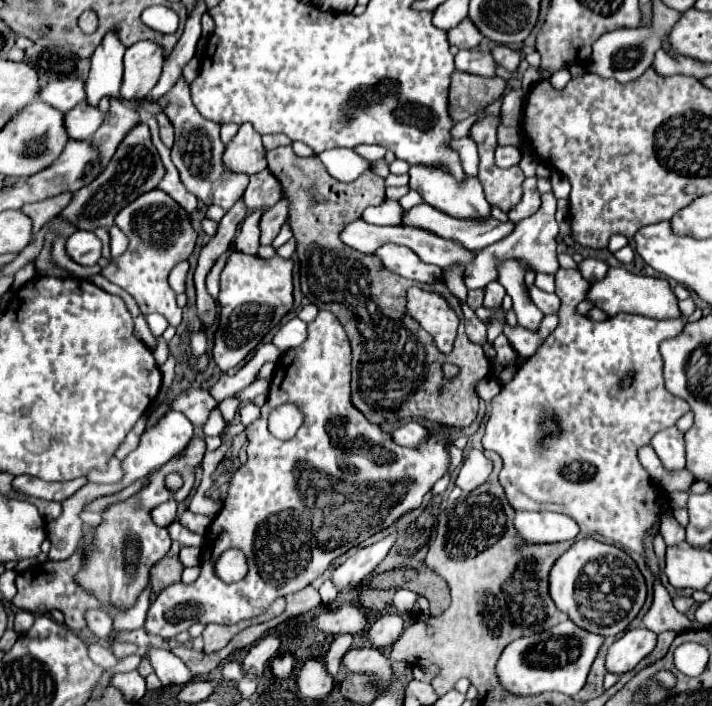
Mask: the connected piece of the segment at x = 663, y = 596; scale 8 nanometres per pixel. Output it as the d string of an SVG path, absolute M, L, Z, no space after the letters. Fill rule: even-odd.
M661 580L655 582L655 596L649 612L643 616L643 626L649 628L655 634L661 634L665 630L673 632L689 632L691 624L685 614L679 614L671 602L669 592L661 584Z

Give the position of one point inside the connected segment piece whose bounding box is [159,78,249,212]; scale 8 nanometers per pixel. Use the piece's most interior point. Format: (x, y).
(198, 152)

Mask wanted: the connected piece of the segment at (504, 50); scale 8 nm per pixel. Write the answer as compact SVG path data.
M501 44L491 48L491 56L493 56L493 60L495 60L497 64L501 64L507 72L517 70L519 60L521 60L521 56L519 56L517 50L511 50L509 46L501 46Z

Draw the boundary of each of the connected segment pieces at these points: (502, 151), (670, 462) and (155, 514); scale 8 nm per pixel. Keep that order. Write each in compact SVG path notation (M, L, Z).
M497 146L495 150L495 164L499 168L509 168L519 164L521 160L521 150L517 146Z
M675 426L655 434L655 438L651 440L651 446L655 448L665 468L669 470L685 468L685 438Z
M169 500L165 504L159 504L157 508L151 510L151 518L155 522L161 522L161 526L169 526L175 520L175 512L177 512L177 502Z

